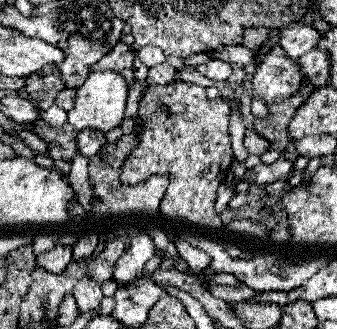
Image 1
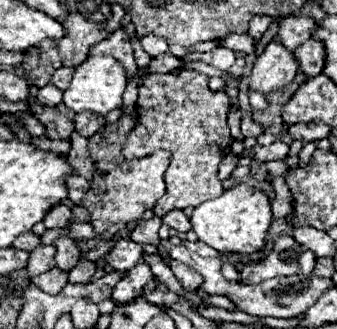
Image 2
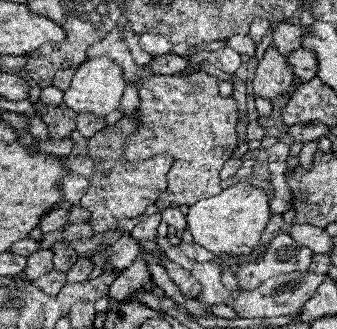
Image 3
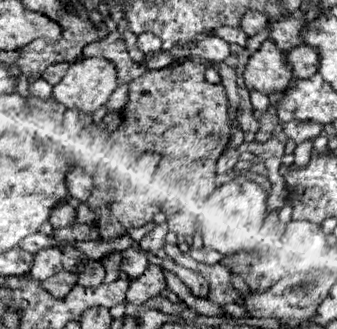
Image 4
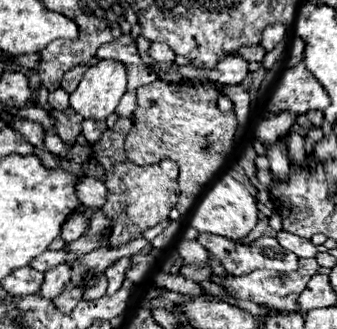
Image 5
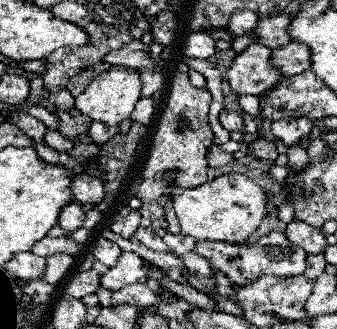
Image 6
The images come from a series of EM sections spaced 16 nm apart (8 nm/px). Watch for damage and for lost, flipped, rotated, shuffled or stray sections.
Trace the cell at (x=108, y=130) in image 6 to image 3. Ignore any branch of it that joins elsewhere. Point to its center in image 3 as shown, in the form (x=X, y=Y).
(x=88, y=126)

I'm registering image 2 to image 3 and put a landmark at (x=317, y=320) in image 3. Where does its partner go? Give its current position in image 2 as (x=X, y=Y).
(x=322, y=325)

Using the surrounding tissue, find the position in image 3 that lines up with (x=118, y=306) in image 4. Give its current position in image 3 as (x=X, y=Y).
(x=102, y=300)

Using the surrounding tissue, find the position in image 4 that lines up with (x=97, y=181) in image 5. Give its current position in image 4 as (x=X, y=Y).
(x=85, y=173)

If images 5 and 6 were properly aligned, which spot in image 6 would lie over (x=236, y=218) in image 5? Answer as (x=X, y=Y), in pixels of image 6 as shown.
(x=240, y=219)

